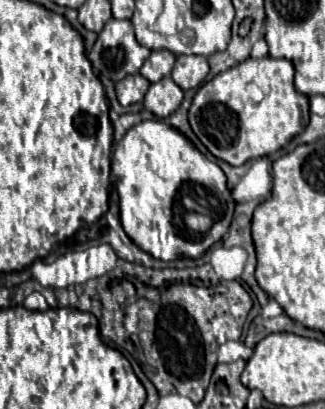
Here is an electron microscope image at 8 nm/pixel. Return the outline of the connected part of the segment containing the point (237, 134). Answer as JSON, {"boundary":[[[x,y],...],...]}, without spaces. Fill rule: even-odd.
{"boundary":[[[248,58],[206,82],[190,106],[190,126],[200,142],[220,160],[242,166],[246,160],[280,150],[308,126],[308,96],[294,88],[294,66],[288,60]]]}

